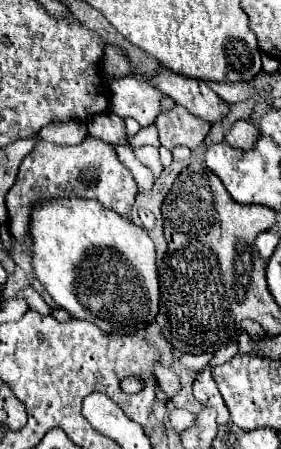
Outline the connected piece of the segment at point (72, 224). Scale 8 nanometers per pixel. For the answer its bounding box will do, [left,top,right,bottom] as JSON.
[32,201,160,335]

